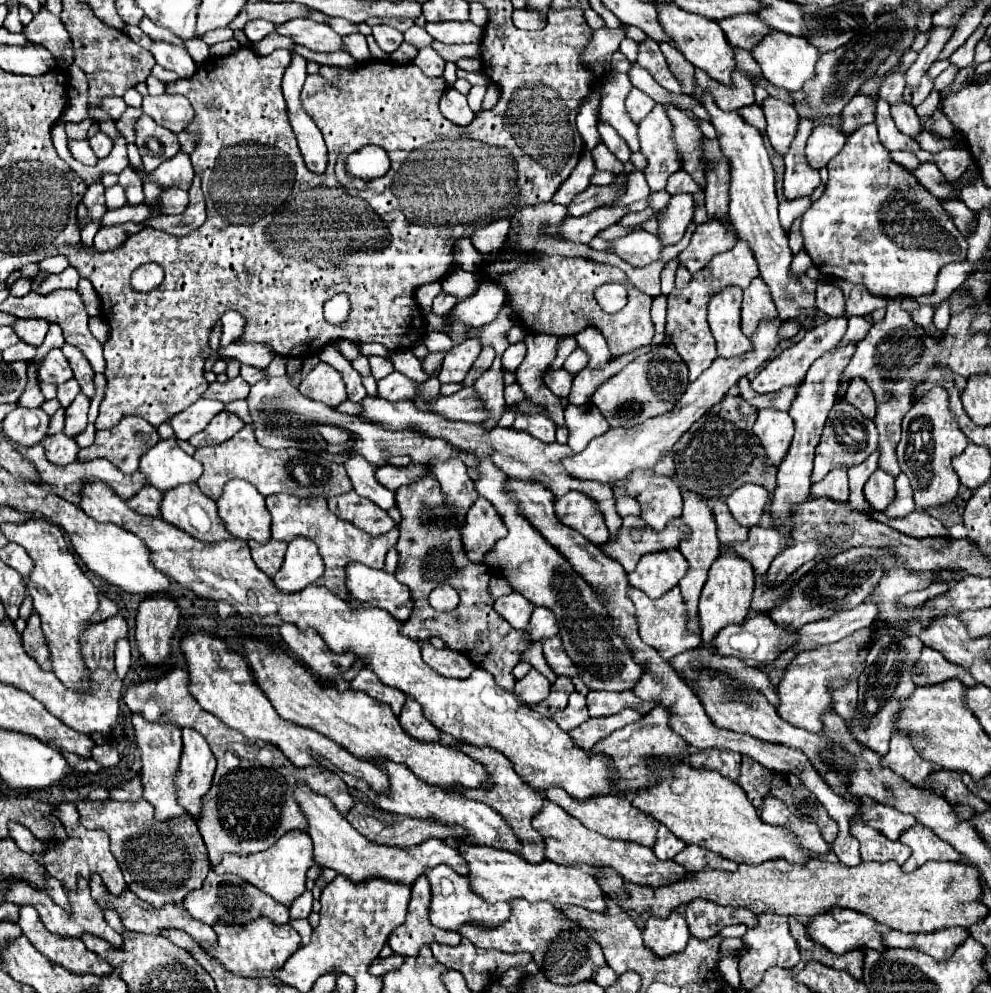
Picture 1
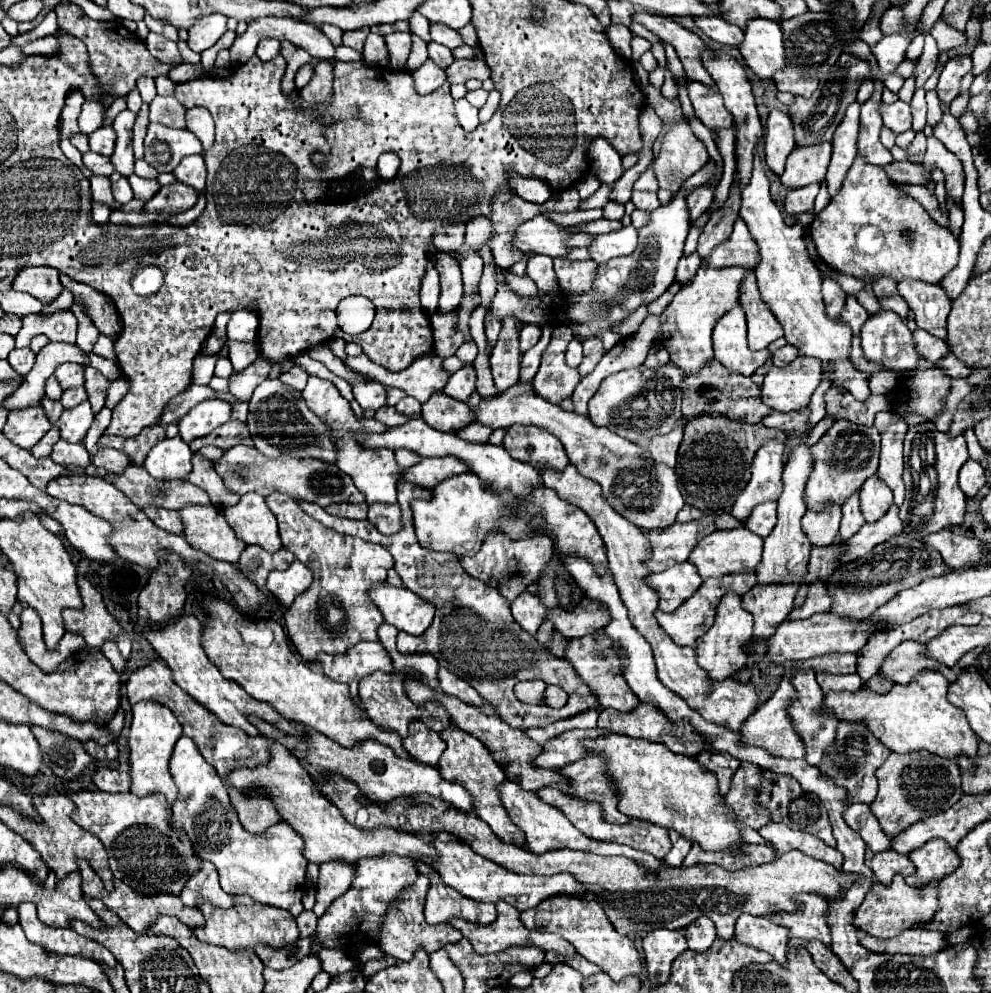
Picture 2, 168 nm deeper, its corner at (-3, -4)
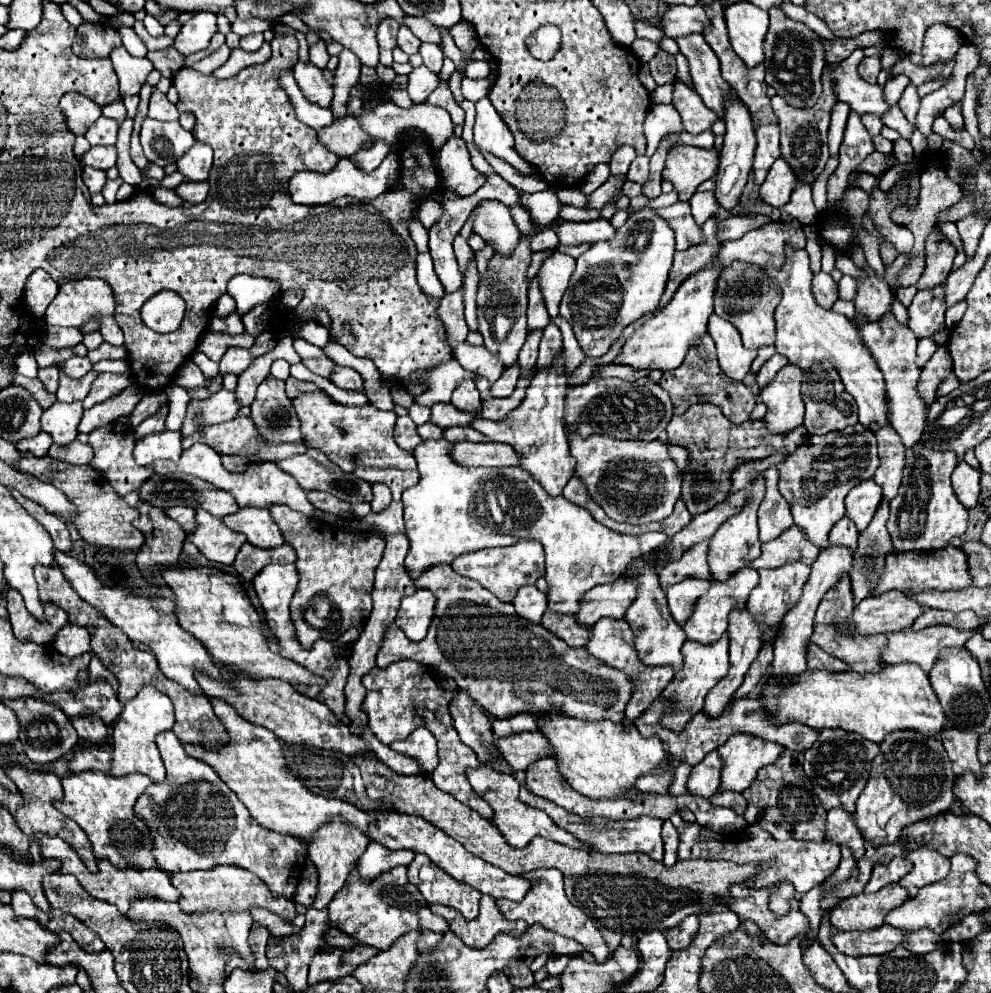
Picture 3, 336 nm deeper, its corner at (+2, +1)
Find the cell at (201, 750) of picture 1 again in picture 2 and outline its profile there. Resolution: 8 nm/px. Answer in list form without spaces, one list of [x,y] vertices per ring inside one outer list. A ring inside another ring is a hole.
[[[181,736],[175,744],[169,772],[179,788],[179,798],[171,806],[171,828],[185,832],[191,838],[195,854],[215,864],[221,888],[227,894],[247,894],[257,902],[299,916],[303,912],[301,898],[305,892],[307,868],[307,860],[303,860],[303,838],[285,822],[277,822],[263,834],[247,834],[231,806],[229,792],[217,770],[207,764],[195,748],[195,742],[187,736]]]

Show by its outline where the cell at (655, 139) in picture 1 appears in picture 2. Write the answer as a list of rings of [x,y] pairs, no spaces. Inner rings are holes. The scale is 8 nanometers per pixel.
[[[687,120],[675,122],[663,138],[661,154],[655,158],[653,168],[659,186],[677,194],[683,182],[709,162],[705,146],[693,136]]]

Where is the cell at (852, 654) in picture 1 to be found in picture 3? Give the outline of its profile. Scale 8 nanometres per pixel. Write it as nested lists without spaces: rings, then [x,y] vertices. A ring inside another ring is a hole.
[[[750,733],[730,735],[730,739],[718,749],[720,757],[724,759],[722,791],[728,789],[742,793],[754,781],[756,771],[774,763],[782,751],[782,745],[754,737]]]

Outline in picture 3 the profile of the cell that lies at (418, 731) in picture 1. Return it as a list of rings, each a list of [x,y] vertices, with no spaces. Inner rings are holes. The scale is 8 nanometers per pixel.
[[[418,727],[410,733],[410,737],[402,741],[390,743],[390,747],[398,753],[406,753],[410,757],[418,757],[422,761],[422,767],[426,773],[432,773],[434,767],[438,765],[438,755],[436,755],[436,737],[428,733],[426,727]]]

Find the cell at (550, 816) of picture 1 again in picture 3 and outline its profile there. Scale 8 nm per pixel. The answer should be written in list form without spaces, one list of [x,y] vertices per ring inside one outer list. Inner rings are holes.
[[[490,767],[468,769],[466,773],[468,773],[470,785],[474,787],[474,791],[476,791],[478,795],[482,795],[482,797],[490,803],[490,807],[494,809],[494,819],[492,819],[492,823],[500,829],[500,833],[506,837],[506,841],[508,841],[510,845],[514,845],[514,847],[526,847],[534,837],[540,835],[540,837],[558,841],[558,843],[568,845],[568,847],[574,847],[574,849],[590,849],[588,843],[584,843],[584,841],[580,841],[576,835],[566,833],[564,829],[560,829],[560,827],[552,821],[552,817],[548,817],[544,811],[534,809],[534,807],[522,803],[520,797],[518,797],[520,785],[518,785],[518,781],[516,781],[512,775],[508,775],[508,773],[498,773],[498,771],[494,771],[494,769],[490,769]]]

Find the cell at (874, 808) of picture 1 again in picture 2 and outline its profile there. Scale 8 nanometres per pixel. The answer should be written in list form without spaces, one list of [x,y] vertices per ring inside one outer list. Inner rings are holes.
[[[849,804],[843,812],[843,820],[865,840],[873,854],[891,848],[891,838],[883,834],[879,822],[875,820],[867,804]]]

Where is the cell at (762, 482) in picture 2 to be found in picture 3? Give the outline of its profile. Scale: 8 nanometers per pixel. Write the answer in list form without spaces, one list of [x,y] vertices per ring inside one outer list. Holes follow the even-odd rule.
[[[760,475],[758,479],[754,479],[750,483],[750,491],[748,491],[748,499],[746,505],[742,507],[740,513],[732,515],[712,537],[712,545],[710,545],[710,571],[712,571],[712,579],[716,581],[726,581],[726,577],[730,577],[730,573],[736,573],[742,567],[748,567],[754,559],[760,557],[760,539],[758,539],[758,523],[756,523],[756,511],[758,505],[762,501],[766,493],[766,481],[764,475]]]

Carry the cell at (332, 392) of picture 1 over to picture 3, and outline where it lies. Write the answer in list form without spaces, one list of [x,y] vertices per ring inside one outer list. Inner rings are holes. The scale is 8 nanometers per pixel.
[[[314,391],[314,393],[302,393],[292,401],[300,423],[302,423],[302,435],[306,447],[320,449],[326,453],[330,461],[334,461],[340,469],[352,473],[358,467],[376,467],[376,469],[416,469],[416,459],[412,453],[400,449],[394,443],[394,423],[396,413],[394,411],[380,411],[372,405],[366,407],[346,407],[336,401],[332,401],[326,393]]]

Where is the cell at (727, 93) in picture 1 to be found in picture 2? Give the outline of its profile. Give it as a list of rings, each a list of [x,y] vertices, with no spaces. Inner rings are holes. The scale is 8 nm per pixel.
[[[689,82],[687,88],[689,88],[689,98],[693,104],[695,116],[709,130],[733,126],[733,118],[731,118],[731,114],[727,114],[721,94],[715,94],[709,86],[703,86],[701,82]]]

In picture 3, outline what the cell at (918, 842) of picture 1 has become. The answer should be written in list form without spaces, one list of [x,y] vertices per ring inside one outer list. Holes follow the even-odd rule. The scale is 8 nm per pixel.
[[[922,845],[922,847],[910,851],[906,857],[912,861],[914,867],[910,873],[906,873],[900,879],[900,883],[908,889],[910,897],[914,897],[920,887],[934,883],[938,879],[944,879],[950,871],[950,859],[940,855],[938,851],[930,849],[928,845]]]

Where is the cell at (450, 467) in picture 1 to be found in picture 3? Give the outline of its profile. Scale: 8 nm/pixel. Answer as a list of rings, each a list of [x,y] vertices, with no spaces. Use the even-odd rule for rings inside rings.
[[[446,439],[422,441],[414,451],[414,457],[418,461],[420,481],[416,487],[406,489],[402,495],[406,537],[410,539],[410,549],[406,555],[406,569],[410,577],[418,577],[424,569],[434,565],[452,563],[456,557],[470,551],[496,547],[496,545],[504,547],[520,539],[536,539],[544,545],[546,551],[548,609],[562,615],[574,615],[578,611],[578,601],[588,589],[592,589],[598,583],[614,583],[622,575],[622,569],[626,569],[626,565],[634,557],[654,551],[668,539],[666,533],[644,533],[642,537],[632,537],[610,531],[602,523],[598,523],[586,509],[570,503],[566,497],[548,495],[544,487],[538,481],[534,481],[524,469],[518,467],[466,469],[462,465],[454,465],[454,461],[448,455],[450,445],[452,443]],[[500,515],[504,515],[502,521],[498,521]]]

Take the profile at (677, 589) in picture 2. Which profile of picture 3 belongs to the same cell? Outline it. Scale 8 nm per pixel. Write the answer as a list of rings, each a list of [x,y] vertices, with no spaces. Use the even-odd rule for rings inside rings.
[[[684,577],[682,581],[664,589],[670,615],[678,625],[682,625],[686,617],[690,617],[690,605],[694,605],[694,601],[706,591],[706,585],[710,585],[710,581],[702,581],[698,577]]]

